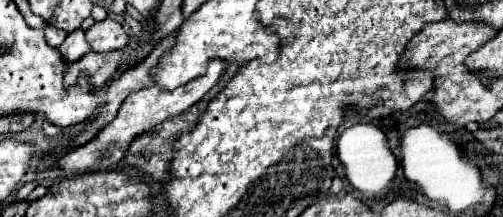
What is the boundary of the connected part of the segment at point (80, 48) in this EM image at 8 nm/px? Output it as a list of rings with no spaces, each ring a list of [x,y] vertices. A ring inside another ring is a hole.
[[[75,29],[67,35],[67,39],[61,43],[61,55],[65,57],[65,61],[77,61],[81,59],[87,51],[91,51],[89,41],[85,39],[85,31],[83,29]]]

